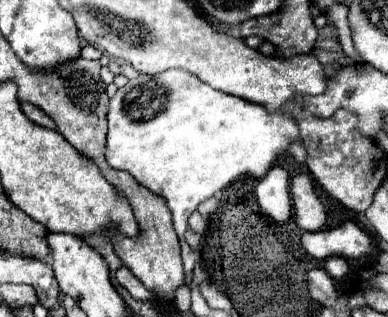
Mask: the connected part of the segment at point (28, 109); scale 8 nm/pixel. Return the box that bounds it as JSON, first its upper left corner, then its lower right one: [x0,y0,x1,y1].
[22,104,56,128]

